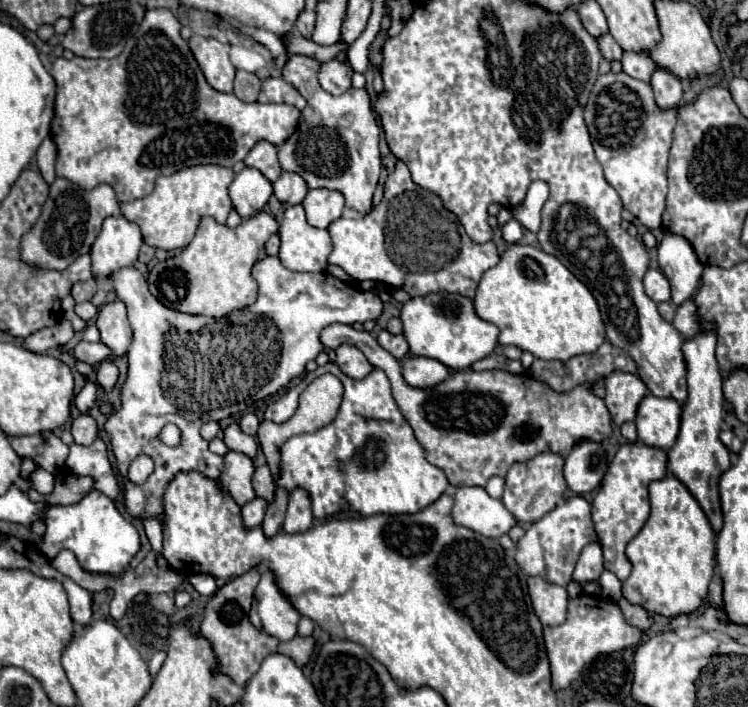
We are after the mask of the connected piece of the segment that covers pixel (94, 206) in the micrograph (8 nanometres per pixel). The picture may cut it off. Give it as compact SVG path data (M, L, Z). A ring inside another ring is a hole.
M56 179L50 185L50 195L38 223L22 237L22 259L26 263L38 263L46 269L62 271L80 255L90 253L104 219L116 215L120 215L120 205L110 185L98 185L92 191L82 191L68 179Z

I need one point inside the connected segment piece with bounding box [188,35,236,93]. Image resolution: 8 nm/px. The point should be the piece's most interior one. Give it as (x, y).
(212, 55)

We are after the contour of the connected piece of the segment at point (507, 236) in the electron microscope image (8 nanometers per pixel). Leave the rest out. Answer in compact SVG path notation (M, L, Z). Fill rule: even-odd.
M510 219L502 227L502 237L504 237L506 243L518 243L522 239L522 225L516 219Z

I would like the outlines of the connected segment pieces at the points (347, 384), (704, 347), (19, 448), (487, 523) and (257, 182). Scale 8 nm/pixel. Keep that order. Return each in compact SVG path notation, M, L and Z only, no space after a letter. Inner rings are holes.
M326 363L314 373L308 373L284 397L270 403L264 417L274 423L288 421L296 411L298 395L310 381L324 373L338 375L344 385L344 401L340 413L318 433L290 437L280 447L278 487L284 487L288 493L298 487L308 491L316 519L320 519L320 507L344 507L344 499L348 503L348 509L358 511L362 517L416 513L432 505L450 487L450 483L438 467L426 461L422 445L416 441L410 423L404 419L392 397L390 381L384 371L374 369L366 379L354 381L344 375L336 363ZM340 465L348 469L342 473Z
M686 301L676 309L674 327L684 335L684 357L688 365L688 401L682 407L682 423L680 433L672 449L668 449L668 471L680 479L688 491L696 497L700 507L704 509L708 521L712 523L714 531L718 533L722 527L722 509L720 509L720 495L718 495L718 479L730 467L730 453L718 439L722 417L724 417L724 395L722 395L722 377L718 371L718 363L714 357L716 335L702 333L694 301Z
M52 431L30 437L10 437L10 443L20 457L32 459L38 467L50 471L52 475L62 471L68 457L68 445L64 445Z
M456 487L452 493L452 517L456 525L464 525L490 539L498 539L516 525L504 503L492 499L482 487Z
M242 169L228 187L234 209L242 219L248 219L264 209L272 195L272 183L258 169Z

